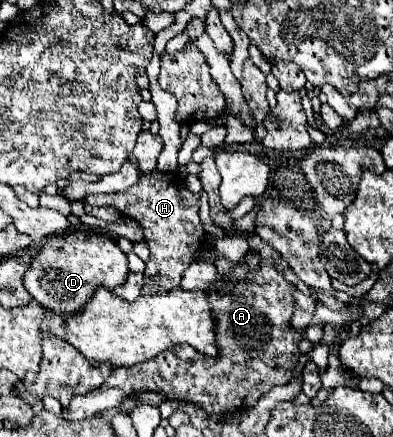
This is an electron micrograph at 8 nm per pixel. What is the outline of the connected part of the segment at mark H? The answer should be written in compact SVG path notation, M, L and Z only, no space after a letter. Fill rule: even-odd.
M152 171L140 177L140 181L128 187L124 193L112 195L90 195L86 197L88 205L110 205L116 207L124 217L134 217L144 227L144 239L150 247L150 261L144 271L144 295L166 293L172 287L180 285L182 273L196 259L198 249L204 245L204 227L198 217L198 195L188 191L180 174ZM146 227L154 237L146 237Z

